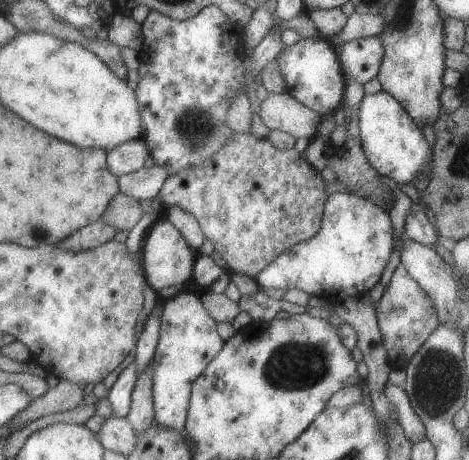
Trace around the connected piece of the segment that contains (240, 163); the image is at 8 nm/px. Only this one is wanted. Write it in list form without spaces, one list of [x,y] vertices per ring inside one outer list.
[[[232,132],[228,144],[208,156],[204,164],[188,166],[176,174],[170,174],[156,199],[163,209],[176,206],[196,218],[200,230],[226,262],[229,272],[244,274],[255,279],[280,252],[294,244],[313,238],[320,230],[324,204],[324,180],[305,160],[303,152],[277,150],[267,138],[258,139],[251,133]]]

